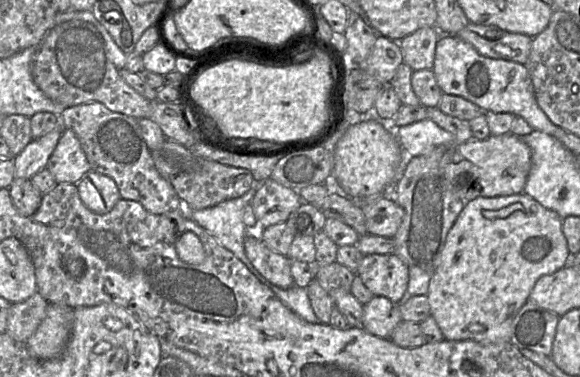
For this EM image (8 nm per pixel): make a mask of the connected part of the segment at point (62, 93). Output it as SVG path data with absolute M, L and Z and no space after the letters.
M82 19L54 24L41 41L31 63L31 75L39 89L64 107L99 102L113 112L137 119L149 118L151 101L144 98L121 77L110 58L106 43L97 29L102 25Z

